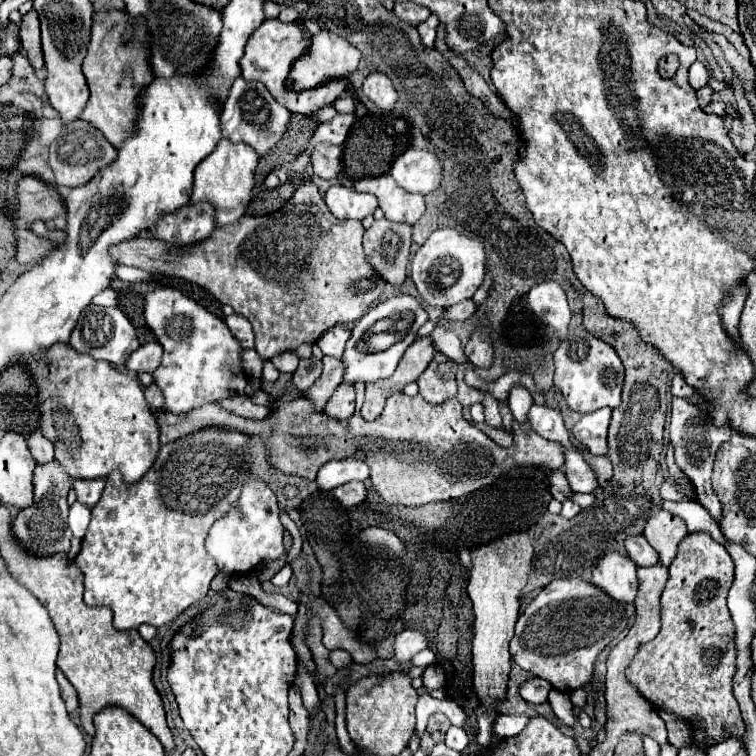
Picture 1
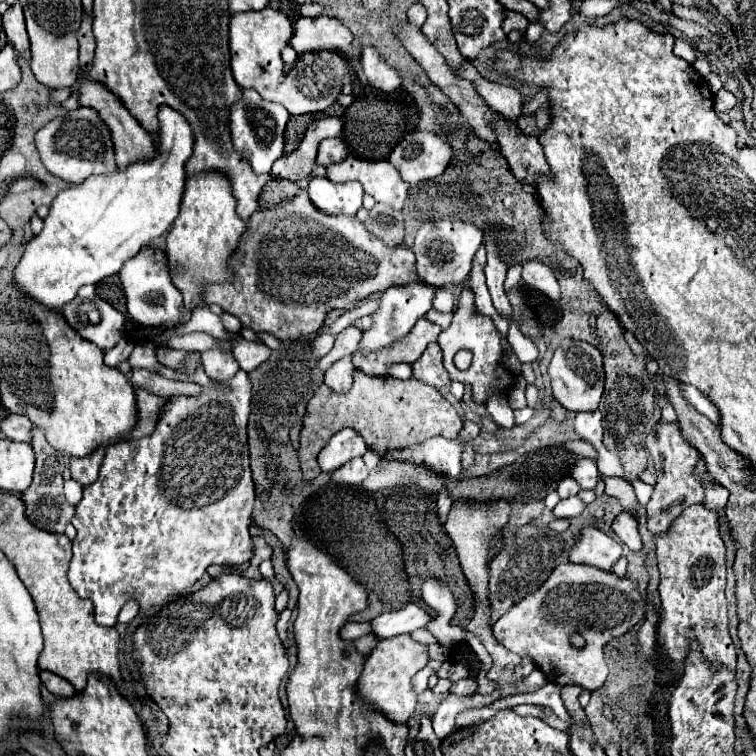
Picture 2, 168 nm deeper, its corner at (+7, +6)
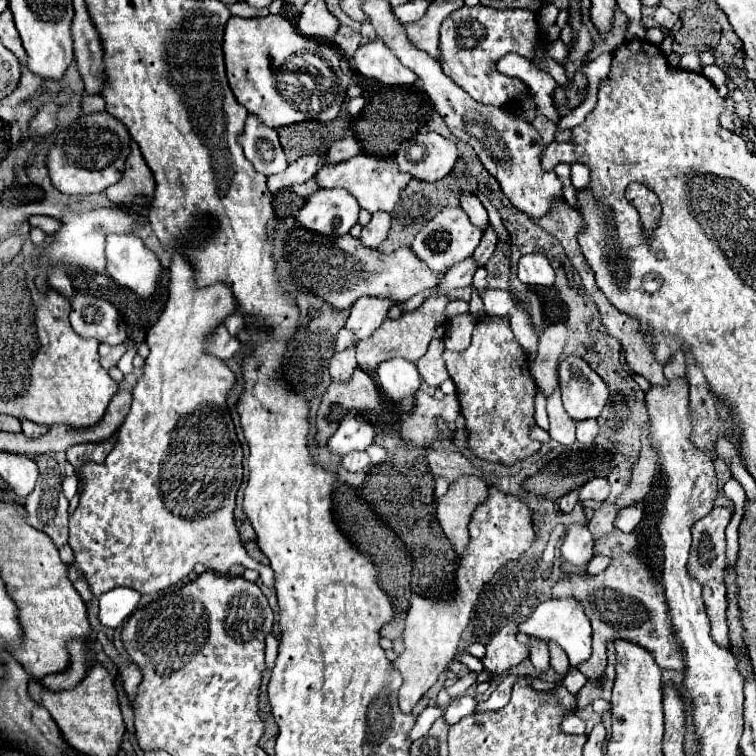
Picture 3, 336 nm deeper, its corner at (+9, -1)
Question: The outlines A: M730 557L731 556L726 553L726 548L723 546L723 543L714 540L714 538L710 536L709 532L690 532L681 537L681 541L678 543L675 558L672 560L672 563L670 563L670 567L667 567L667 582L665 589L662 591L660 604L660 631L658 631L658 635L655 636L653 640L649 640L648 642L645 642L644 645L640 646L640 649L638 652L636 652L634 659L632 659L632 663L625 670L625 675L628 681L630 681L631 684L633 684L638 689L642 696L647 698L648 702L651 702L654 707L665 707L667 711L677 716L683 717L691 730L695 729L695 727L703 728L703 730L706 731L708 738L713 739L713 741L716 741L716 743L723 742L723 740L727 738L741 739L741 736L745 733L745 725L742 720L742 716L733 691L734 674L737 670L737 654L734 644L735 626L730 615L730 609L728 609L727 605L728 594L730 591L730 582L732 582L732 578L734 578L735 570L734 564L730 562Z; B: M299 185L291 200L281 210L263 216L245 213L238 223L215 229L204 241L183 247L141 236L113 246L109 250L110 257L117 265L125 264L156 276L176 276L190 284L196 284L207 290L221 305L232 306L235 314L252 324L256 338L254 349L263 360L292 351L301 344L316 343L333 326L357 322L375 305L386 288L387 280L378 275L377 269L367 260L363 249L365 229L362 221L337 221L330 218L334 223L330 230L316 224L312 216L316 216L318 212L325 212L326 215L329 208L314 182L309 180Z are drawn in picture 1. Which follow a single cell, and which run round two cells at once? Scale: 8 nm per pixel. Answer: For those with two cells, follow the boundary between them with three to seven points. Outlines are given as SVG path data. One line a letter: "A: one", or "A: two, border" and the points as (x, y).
A: one
B: one

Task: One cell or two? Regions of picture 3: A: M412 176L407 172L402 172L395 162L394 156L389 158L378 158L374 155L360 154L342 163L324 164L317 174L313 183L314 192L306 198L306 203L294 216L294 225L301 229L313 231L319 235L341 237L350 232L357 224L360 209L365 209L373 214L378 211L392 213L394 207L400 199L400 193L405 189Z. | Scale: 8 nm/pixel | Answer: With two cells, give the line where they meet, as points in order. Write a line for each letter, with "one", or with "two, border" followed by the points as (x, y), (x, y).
A: two, border (315, 187), (344, 188), (355, 199), (360, 208)

